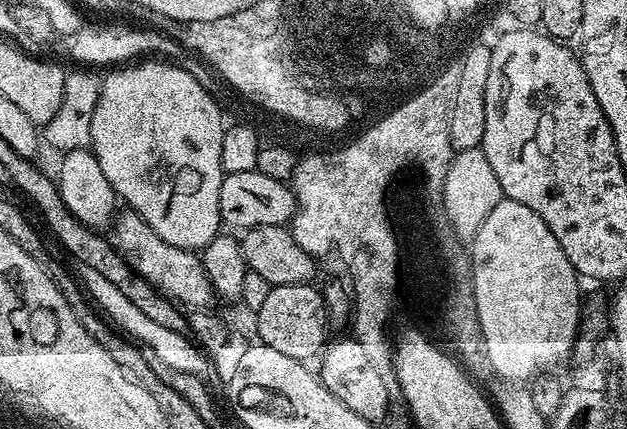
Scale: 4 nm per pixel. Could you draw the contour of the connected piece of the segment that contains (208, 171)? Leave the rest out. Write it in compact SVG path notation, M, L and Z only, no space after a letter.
M136 60L131 64L124 64L119 68L109 69L107 71L109 74L105 73L103 75L100 84L98 108L94 108L94 120L90 120L90 136L92 137L90 149L96 155L106 180L110 180L112 191L122 199L123 205L124 202L128 205L125 207L131 213L137 214L166 244L174 244L174 248L200 252L203 251L204 247L209 246L222 230L220 189L222 188L222 180L225 175L222 164L222 142L226 121L224 122L223 116L220 115L219 104L208 95L207 88L190 71L183 70L182 67L176 65L180 64L173 64L168 60Z

